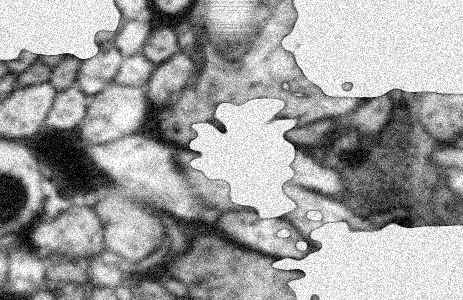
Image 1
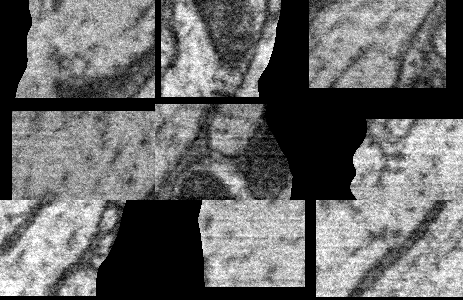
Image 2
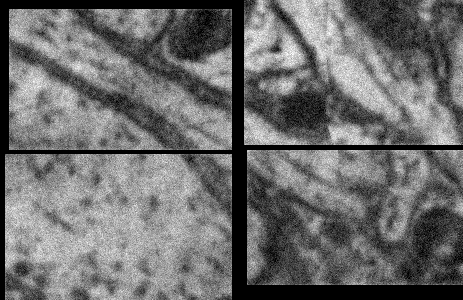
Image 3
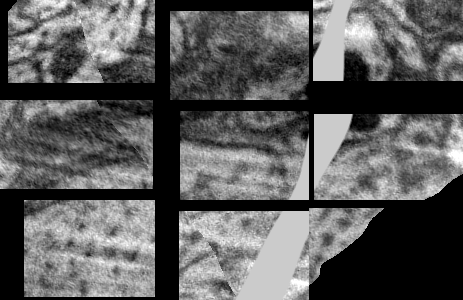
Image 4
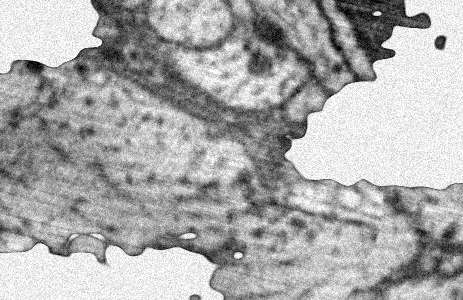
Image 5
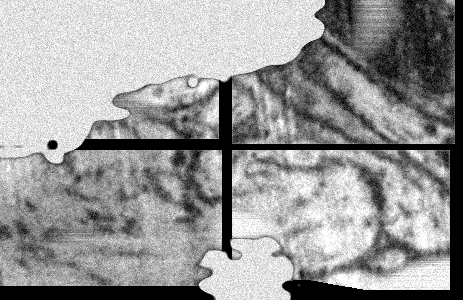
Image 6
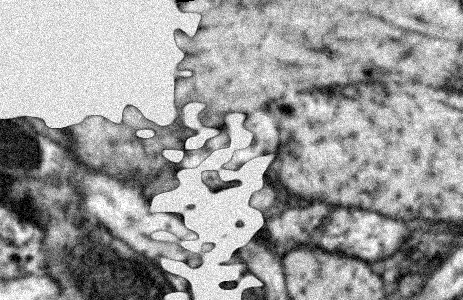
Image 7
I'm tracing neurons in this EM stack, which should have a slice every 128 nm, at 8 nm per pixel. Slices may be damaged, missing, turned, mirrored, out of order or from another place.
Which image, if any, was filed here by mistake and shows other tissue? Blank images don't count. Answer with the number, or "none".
1

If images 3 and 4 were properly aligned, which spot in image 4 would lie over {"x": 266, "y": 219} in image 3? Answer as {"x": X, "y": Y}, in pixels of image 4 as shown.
{"x": 282, "y": 135}

